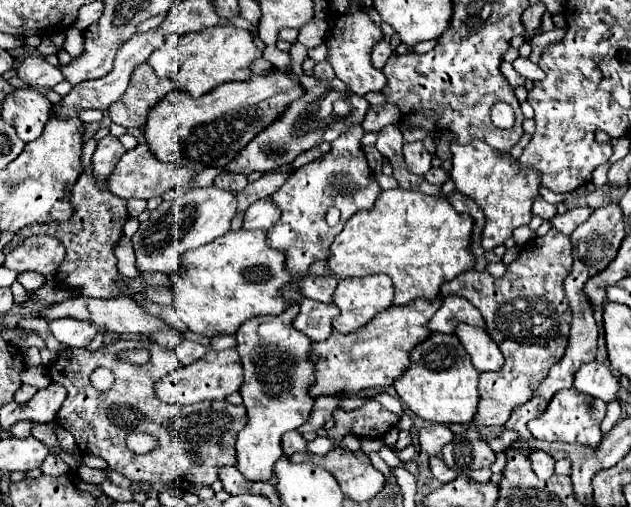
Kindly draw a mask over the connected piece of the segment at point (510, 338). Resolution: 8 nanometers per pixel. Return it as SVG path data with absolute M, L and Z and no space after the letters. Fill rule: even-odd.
M552 228L546 236L534 238L526 244L518 258L506 266L502 278L494 278L490 272L470 270L440 286L442 298L462 296L482 312L486 332L506 358L498 372L482 372L480 376L480 404L474 418L476 426L504 426L512 410L530 400L534 390L548 376L548 370L564 356L572 322L570 302L564 294L564 278L570 274L570 268L570 238ZM516 300L526 300L528 306L514 306Z

